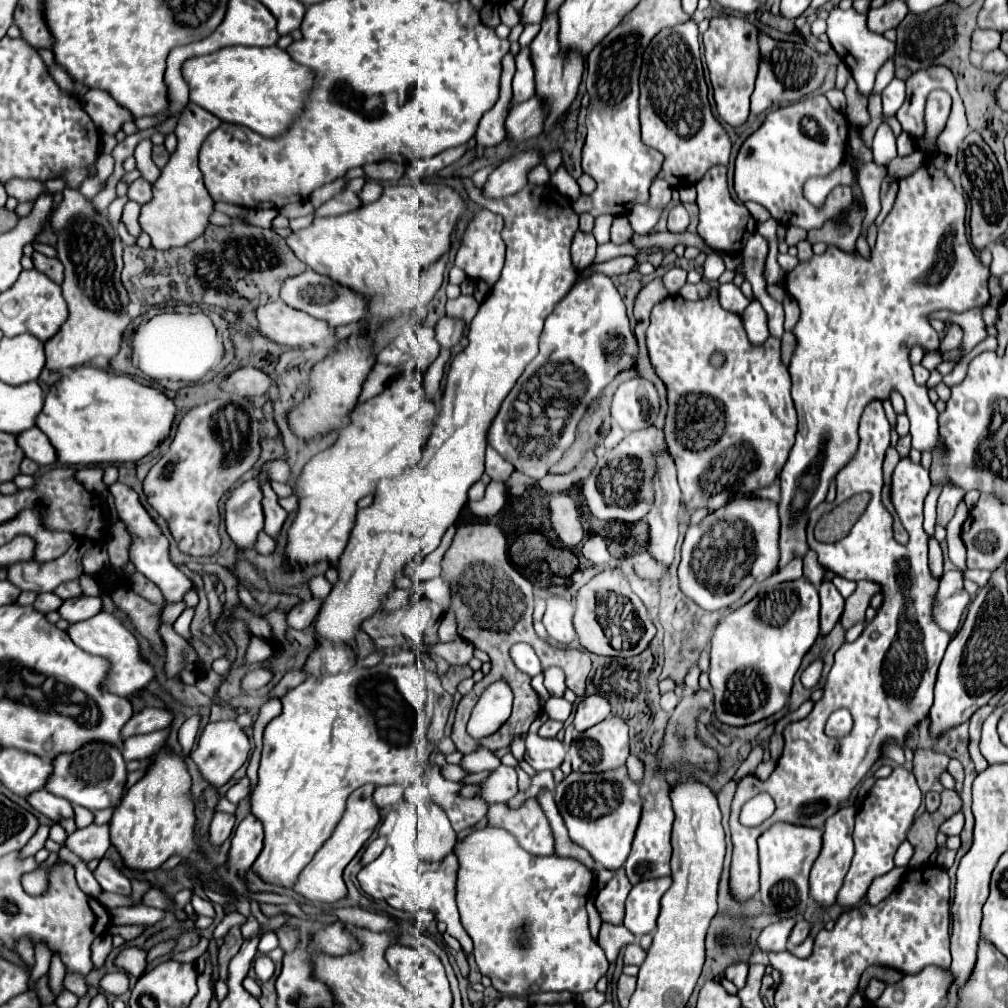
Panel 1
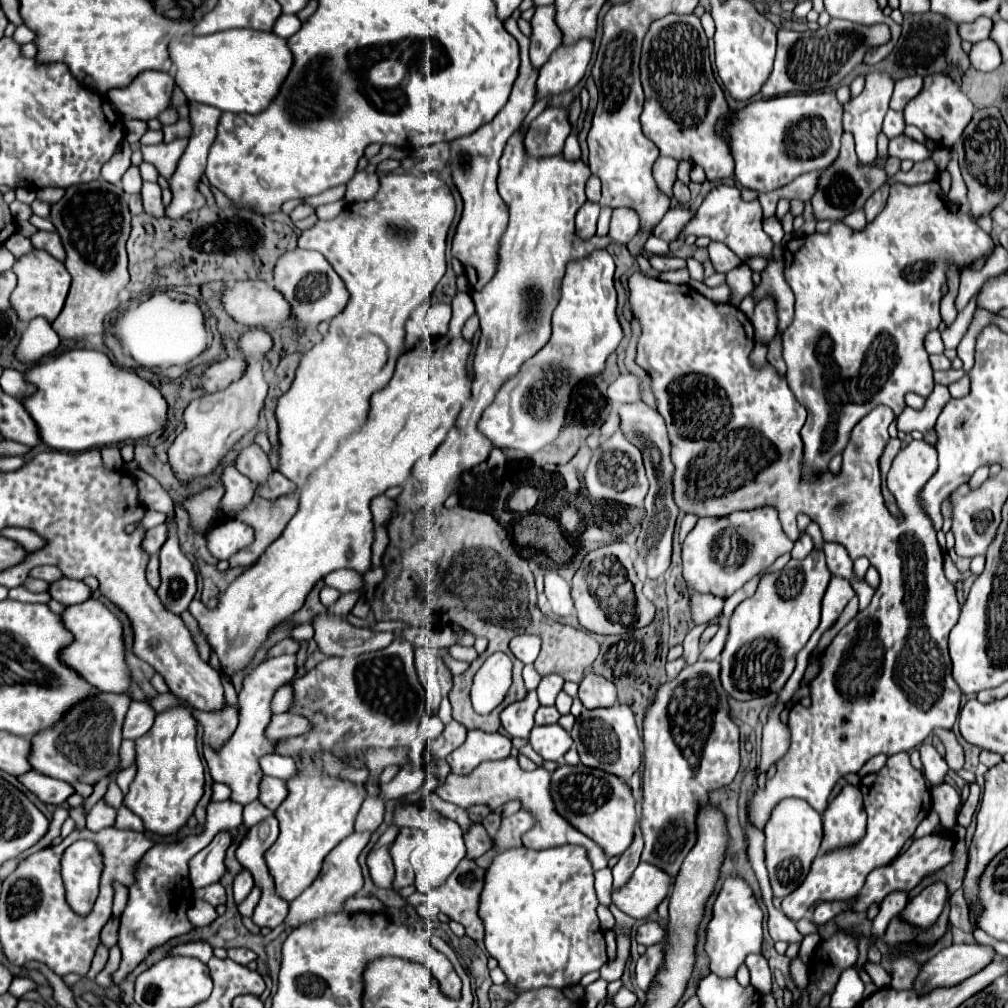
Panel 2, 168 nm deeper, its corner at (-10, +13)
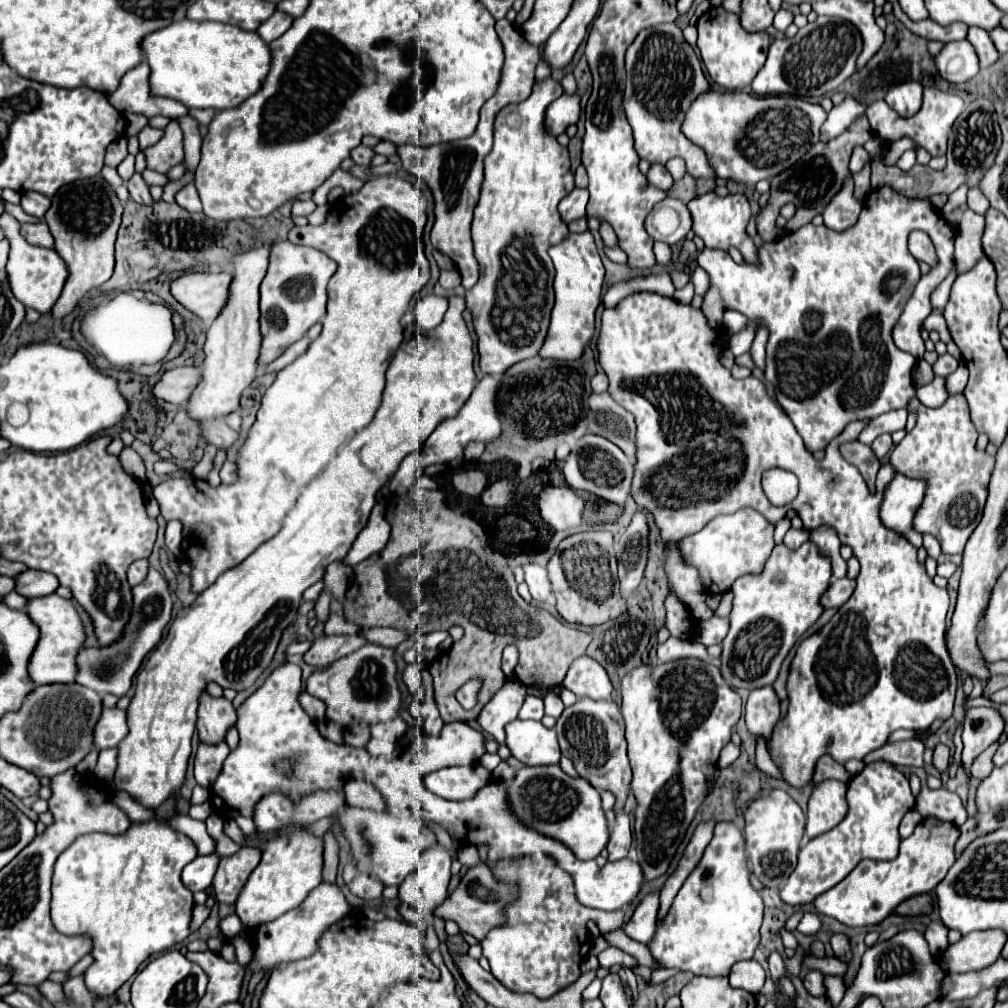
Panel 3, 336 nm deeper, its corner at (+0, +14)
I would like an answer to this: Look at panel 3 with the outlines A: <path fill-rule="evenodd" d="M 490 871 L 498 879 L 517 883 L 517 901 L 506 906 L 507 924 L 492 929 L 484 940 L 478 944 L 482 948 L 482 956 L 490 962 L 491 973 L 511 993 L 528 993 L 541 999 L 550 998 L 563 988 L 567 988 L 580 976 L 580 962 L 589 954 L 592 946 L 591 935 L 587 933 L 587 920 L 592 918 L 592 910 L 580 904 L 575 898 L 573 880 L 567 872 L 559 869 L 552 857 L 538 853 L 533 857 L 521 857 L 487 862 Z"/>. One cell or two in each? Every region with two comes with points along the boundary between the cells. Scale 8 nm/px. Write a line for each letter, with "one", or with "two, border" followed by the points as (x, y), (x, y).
A: one

